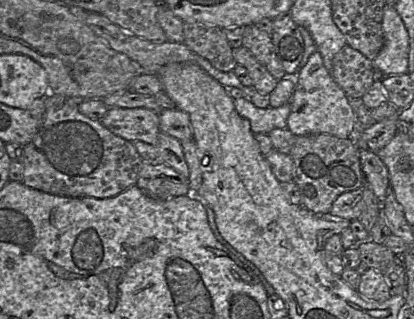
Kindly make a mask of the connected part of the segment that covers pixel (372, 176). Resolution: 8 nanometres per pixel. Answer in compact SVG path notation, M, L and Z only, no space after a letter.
M360 149L359 158L366 183L372 188L375 196L383 203L391 187L389 173L385 163L377 152Z

